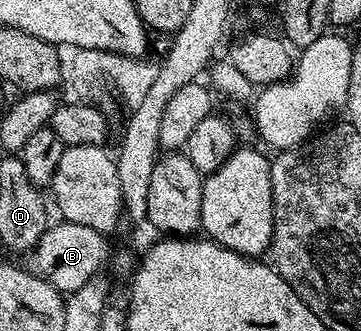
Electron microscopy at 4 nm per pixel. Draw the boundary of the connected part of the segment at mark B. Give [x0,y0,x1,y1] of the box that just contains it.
[28,221,110,293]

